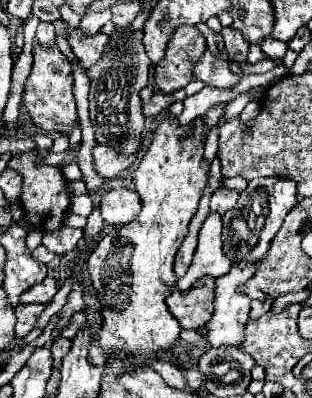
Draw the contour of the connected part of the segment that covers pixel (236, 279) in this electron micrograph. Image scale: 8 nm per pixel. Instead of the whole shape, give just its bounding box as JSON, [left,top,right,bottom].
[206,264,256,348]

